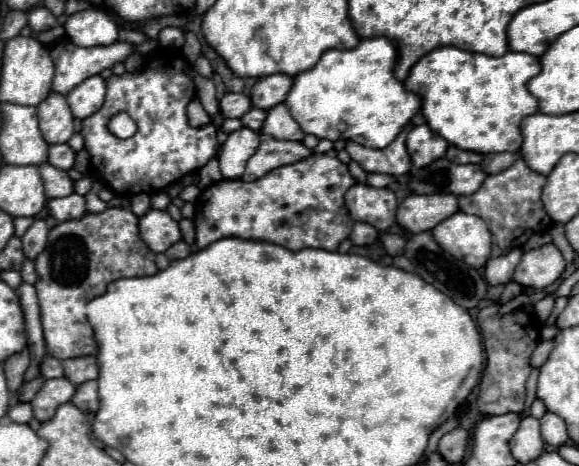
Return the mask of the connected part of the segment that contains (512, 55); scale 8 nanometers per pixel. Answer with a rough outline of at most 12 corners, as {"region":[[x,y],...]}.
{"region":[[441,46],[409,72],[429,128],[517,152],[539,58]]}

